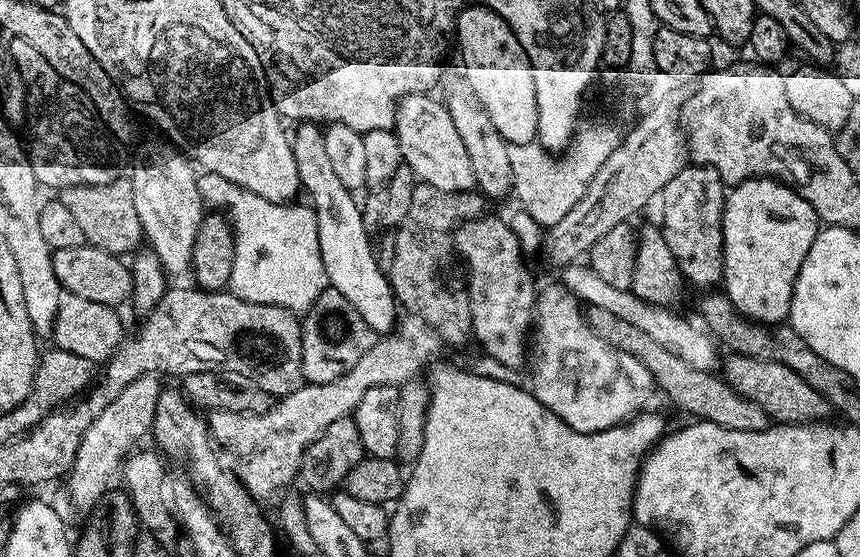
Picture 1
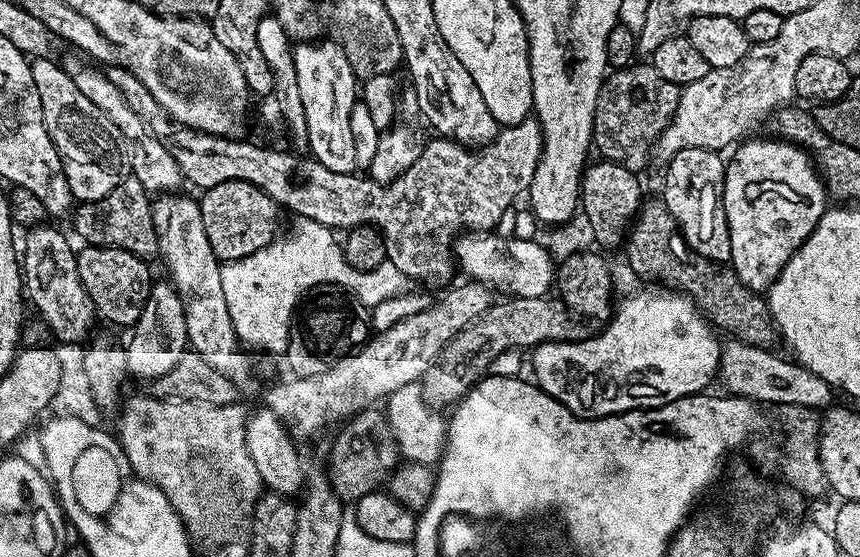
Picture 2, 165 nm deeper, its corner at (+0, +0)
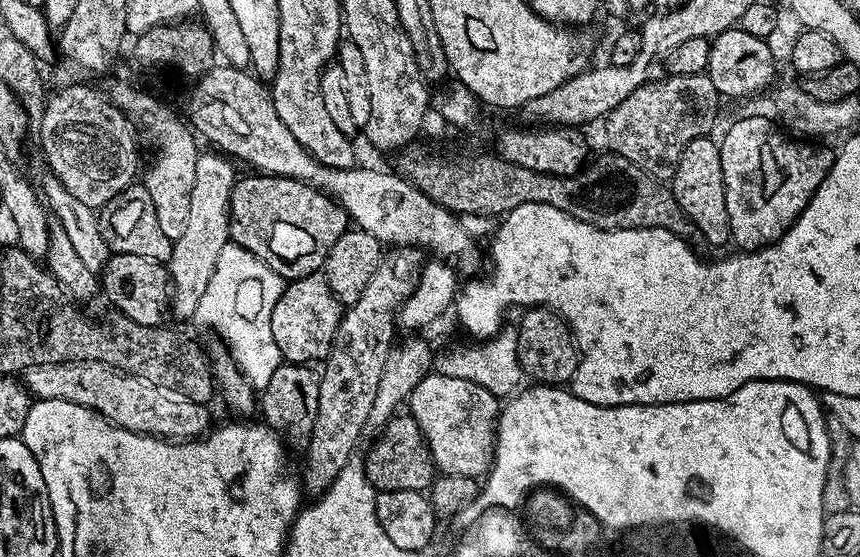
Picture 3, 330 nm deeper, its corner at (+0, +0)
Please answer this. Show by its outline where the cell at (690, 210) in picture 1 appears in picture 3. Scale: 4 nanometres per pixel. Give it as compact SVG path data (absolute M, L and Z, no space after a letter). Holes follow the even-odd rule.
M711 135L699 136L686 146L686 150L682 150L682 162L678 162L678 170L671 178L670 187L678 206L682 206L682 210L688 215L693 229L704 235L705 242L727 245L732 231L726 210L720 146L712 139Z

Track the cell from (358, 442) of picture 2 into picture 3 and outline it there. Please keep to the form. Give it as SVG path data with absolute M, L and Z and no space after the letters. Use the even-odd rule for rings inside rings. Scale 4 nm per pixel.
M397 414L388 421L388 427L379 433L372 449L364 456L366 478L377 492L414 490L424 492L431 489L438 469L433 463L428 443L424 440L418 422L411 414Z

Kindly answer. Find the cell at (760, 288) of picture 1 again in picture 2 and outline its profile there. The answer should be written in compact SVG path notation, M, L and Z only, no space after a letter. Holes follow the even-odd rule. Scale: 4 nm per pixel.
M779 138L752 139L745 139L727 161L724 209L730 230L730 266L750 291L764 294L824 217L826 189L805 149Z

